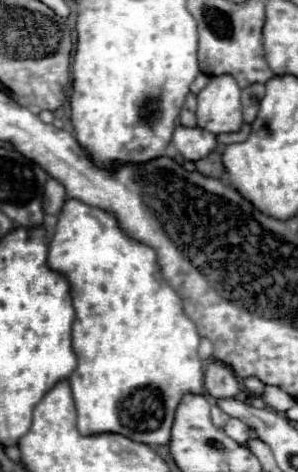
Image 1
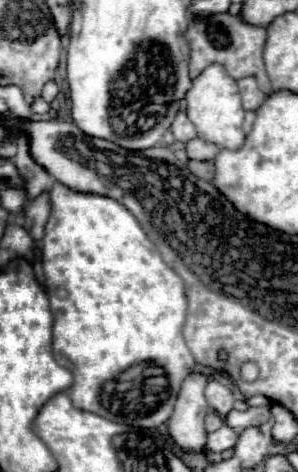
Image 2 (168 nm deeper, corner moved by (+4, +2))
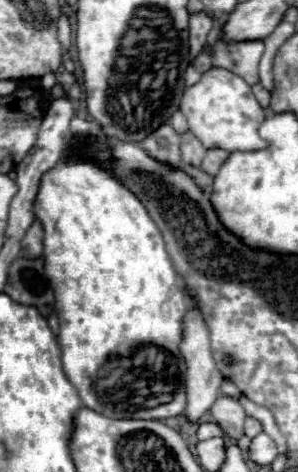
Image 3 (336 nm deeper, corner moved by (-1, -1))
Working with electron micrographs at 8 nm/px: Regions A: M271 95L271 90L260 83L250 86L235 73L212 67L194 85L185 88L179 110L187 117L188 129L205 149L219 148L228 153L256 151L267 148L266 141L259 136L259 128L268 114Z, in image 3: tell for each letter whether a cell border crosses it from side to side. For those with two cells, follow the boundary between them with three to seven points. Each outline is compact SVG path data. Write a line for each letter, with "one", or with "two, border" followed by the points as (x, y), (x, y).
A: two, border (252, 86), (251, 89), (254, 97), (267, 109)

